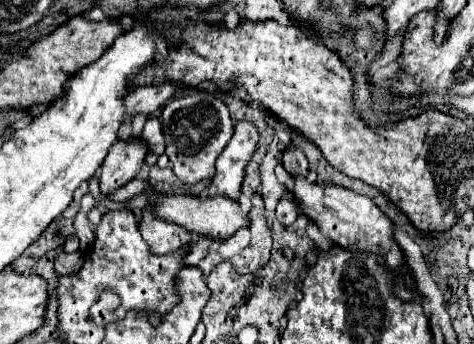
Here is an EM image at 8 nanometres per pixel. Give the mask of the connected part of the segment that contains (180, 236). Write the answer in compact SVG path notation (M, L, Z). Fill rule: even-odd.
M149 208L143 210L143 218L139 224L143 240L149 244L149 250L153 256L165 256L181 246L191 242L191 232L187 232L183 226L159 220Z

